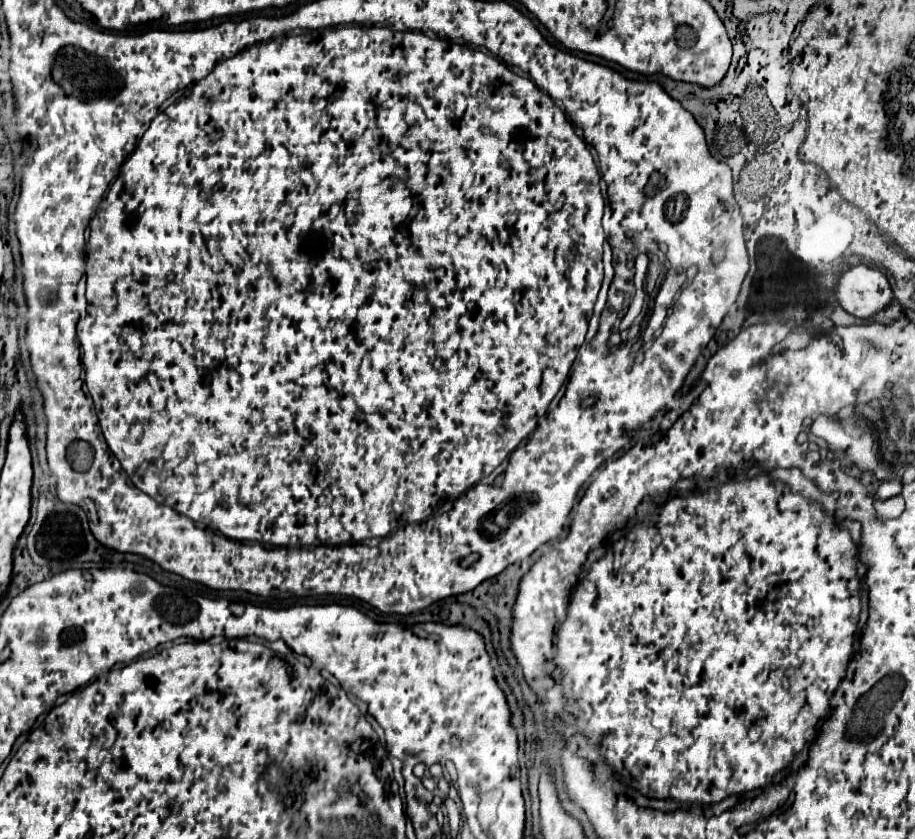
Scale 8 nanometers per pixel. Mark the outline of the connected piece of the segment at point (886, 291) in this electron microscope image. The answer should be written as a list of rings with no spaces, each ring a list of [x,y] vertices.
[[[864,264],[844,270],[834,286],[838,304],[856,318],[870,318],[892,300],[892,288],[880,270]]]

